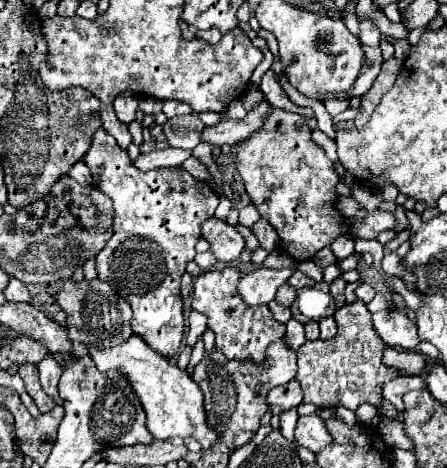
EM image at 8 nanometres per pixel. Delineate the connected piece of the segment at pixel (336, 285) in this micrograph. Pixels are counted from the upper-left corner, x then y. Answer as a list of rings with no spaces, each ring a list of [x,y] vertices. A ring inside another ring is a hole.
[[[338,276],[338,278],[330,284],[330,294],[334,296],[338,308],[344,304],[344,288],[346,288],[346,282],[342,280],[342,276]]]

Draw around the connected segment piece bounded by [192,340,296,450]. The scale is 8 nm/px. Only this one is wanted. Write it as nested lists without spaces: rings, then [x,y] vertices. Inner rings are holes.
[[[276,340],[268,346],[266,360],[254,364],[248,360],[228,360],[218,348],[212,348],[204,352],[204,358],[194,368],[192,378],[204,395],[208,426],[220,432],[213,446],[226,443],[228,448],[238,450],[248,444],[260,428],[260,418],[268,410],[266,394],[270,388],[296,378],[296,352],[288,348],[284,340]]]

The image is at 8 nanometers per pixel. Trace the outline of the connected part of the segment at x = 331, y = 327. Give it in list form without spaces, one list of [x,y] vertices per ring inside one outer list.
[[[332,316],[322,318],[322,320],[320,320],[320,340],[332,338],[334,332],[336,332],[336,322],[334,322],[334,318],[332,318]]]

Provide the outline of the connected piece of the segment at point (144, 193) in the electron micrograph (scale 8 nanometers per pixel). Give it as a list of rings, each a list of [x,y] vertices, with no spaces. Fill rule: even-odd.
[[[102,128],[94,134],[94,142],[84,158],[92,174],[100,172],[98,188],[106,192],[114,200],[114,236],[106,242],[106,246],[96,256],[96,270],[98,278],[112,284],[112,288],[118,292],[118,296],[130,300],[134,318],[132,318],[132,330],[136,336],[142,336],[142,340],[160,356],[172,358],[178,354],[184,334],[184,316],[182,316],[182,296],[180,296],[180,278],[186,272],[186,264],[194,260],[196,256],[196,242],[202,236],[202,224],[214,216],[214,210],[218,206],[218,196],[208,188],[208,184],[194,180],[188,172],[180,170],[178,166],[172,168],[156,168],[142,172],[132,166],[132,160],[128,154],[118,148],[116,140],[102,132]]]

